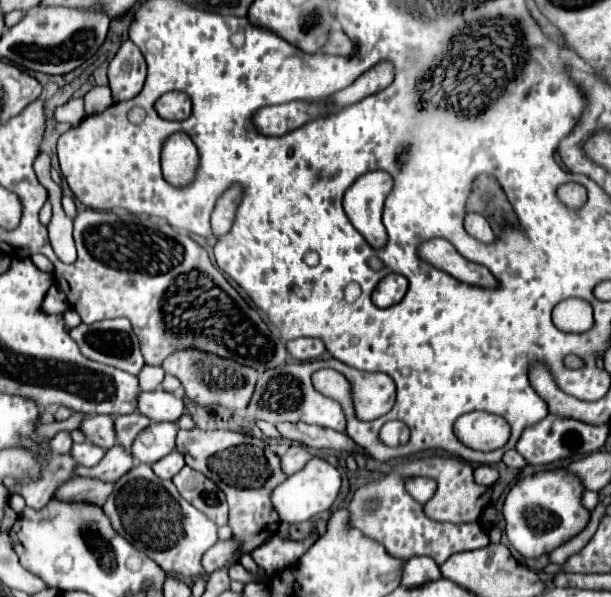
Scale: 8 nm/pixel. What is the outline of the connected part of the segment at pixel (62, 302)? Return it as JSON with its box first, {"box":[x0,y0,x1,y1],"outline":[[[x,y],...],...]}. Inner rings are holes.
{"box":[42,285,68,314],"outline":[[[52,285],[42,302],[42,312],[46,314],[62,314],[68,310],[66,296],[62,290],[58,290],[58,285]]]}

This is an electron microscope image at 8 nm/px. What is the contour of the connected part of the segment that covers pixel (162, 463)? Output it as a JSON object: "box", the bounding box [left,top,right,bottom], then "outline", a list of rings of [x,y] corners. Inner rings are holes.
{"box":[152,452,184,480],"outline":[[[170,452],[166,458],[152,464],[154,474],[158,474],[162,480],[172,480],[182,468],[184,468],[184,458],[178,452]]]}

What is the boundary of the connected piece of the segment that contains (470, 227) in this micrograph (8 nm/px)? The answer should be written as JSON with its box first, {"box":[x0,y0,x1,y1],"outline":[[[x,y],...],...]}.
{"box":[464,212,496,244],"outline":[[[468,212],[466,214],[464,228],[466,228],[466,232],[470,236],[474,236],[474,238],[486,242],[486,244],[494,242],[494,238],[496,238],[494,232],[492,232],[492,228],[490,228],[490,224],[488,224],[488,220],[482,214],[476,214],[476,212]]]}

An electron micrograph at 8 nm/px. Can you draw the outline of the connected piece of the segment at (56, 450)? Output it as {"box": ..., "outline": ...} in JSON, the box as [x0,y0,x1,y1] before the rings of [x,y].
{"box":[48,432,72,454],"outline":[[[58,432],[58,434],[50,440],[50,444],[48,444],[48,448],[50,448],[52,454],[66,454],[66,452],[70,452],[70,446],[72,446],[70,432]]]}

